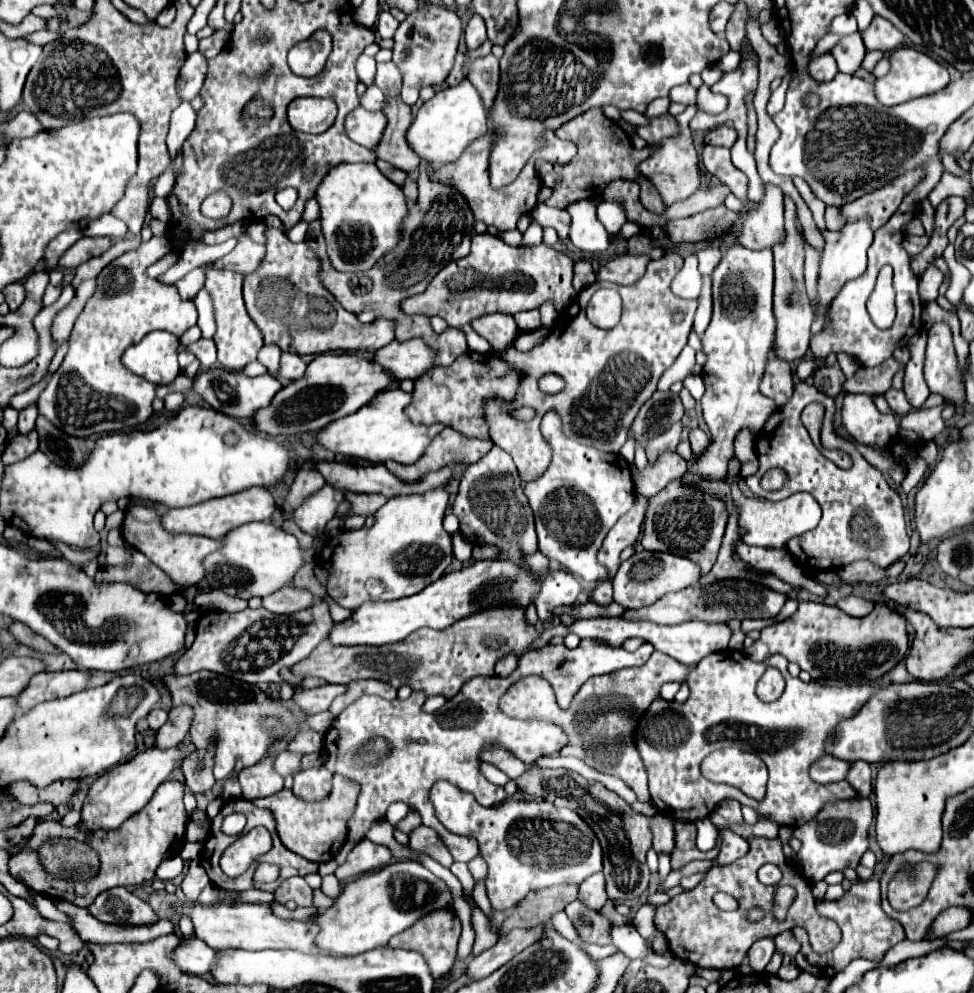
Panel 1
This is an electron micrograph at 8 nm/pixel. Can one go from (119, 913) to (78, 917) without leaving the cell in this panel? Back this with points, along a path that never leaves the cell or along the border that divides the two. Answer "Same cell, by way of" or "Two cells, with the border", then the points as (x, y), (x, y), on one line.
Two cells, with the border (89, 908), (93, 917), (108, 924), (154, 925), (160, 919)

